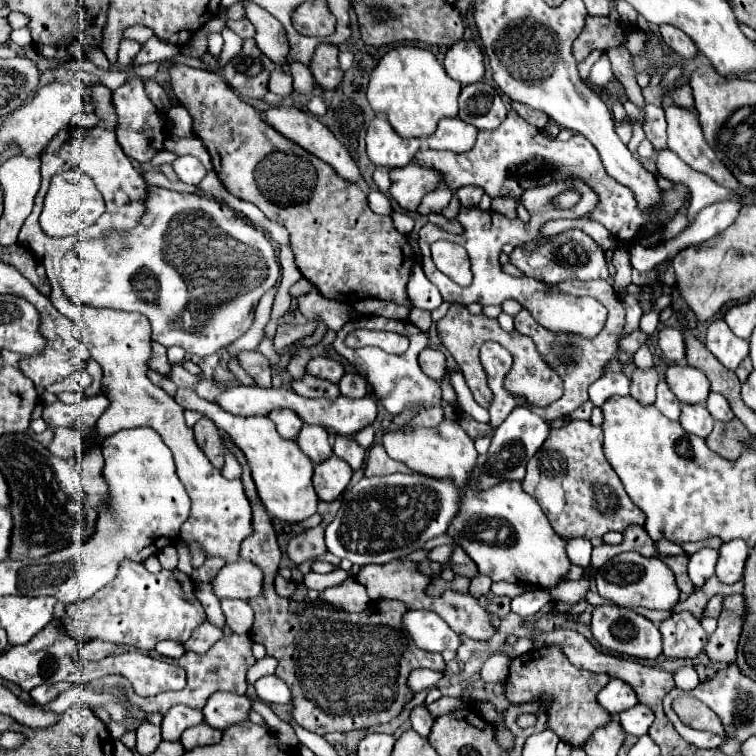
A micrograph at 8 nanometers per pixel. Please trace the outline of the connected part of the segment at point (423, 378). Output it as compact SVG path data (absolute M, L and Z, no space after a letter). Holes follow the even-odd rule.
M363 315L363 317L355 317L353 321L349 321L341 331L337 331L337 337L333 341L333 349L335 353L339 353L341 357L345 357L365 379L367 383L373 387L375 395L381 399L383 407L391 413L391 415L399 415L401 411L405 411L411 405L423 405L427 407L435 407L441 403L441 387L439 381L429 379L419 363L417 363L417 355L427 347L427 335L423 331L419 331L411 321L395 321L395 319L385 319L385 317L375 317L375 315ZM357 327L397 327L397 333L405 335L411 343L409 349L403 355L389 355L385 351L381 351L379 347L361 347L361 349L349 349L345 345L345 337L357 329Z

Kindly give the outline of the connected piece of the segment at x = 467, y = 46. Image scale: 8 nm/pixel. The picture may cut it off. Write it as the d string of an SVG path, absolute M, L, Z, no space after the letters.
M457 41L449 47L443 67L447 75L461 85L471 85L483 79L483 53L473 41Z

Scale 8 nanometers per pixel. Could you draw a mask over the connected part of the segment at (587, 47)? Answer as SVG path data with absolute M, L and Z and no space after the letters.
M587 15L587 27L583 27L579 37L575 39L573 53L577 61L583 61L591 51L595 49L607 51L623 45L623 41L625 41L625 33L617 23L609 21L607 17Z

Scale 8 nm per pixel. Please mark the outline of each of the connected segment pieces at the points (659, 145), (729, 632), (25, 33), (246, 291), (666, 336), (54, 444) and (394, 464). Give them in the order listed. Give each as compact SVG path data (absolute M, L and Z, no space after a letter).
M645 105L646 121L643 130L646 138L653 143L655 153L659 153L663 147L667 147L667 123L663 107L657 105Z
M729 595L723 599L723 611L719 615L719 627L709 637L707 643L707 657L715 663L733 665L737 643L743 627L745 613L745 597L743 595Z
M25 27L25 29L13 30L13 33L11 33L11 41L13 41L19 49L29 47L29 45L33 43L33 39L31 39L31 31L29 31L27 27Z
M147 187L145 189L145 213L139 219L139 223L135 225L135 229L131 231L107 231L105 237L101 239L81 239L73 251L69 251L63 257L63 265L61 265L61 275L59 275L59 285L63 289L63 293L67 295L67 299L75 305L89 305L89 307L107 307L107 309L121 309L121 311L137 311L141 315L145 315L151 321L153 327L153 339L159 341L165 347L171 345L179 345L185 351L205 357L205 355L213 355L217 353L221 347L227 347L229 343L233 343L235 339L239 339L243 333L249 331L249 327L253 325L255 319L255 307L261 299L261 295L271 289L277 279L281 276L281 267L278 258L271 245L271 239L251 227L241 215L237 215L229 205L225 205L223 201L217 199L209 199L197 193L179 193L179 191L171 191L171 189L161 189L161 187Z
M663 327L657 335L657 345L669 361L673 361L677 365L685 365L683 333L677 327Z
M51 427L53 429L53 441L49 445L51 453L61 457L61 459L69 459L81 449L85 444L85 436L78 429L66 427Z
M373 445L367 453L367 461L365 461L365 477L375 477L375 475L391 475L391 473L411 473L401 461L391 459L383 445Z

